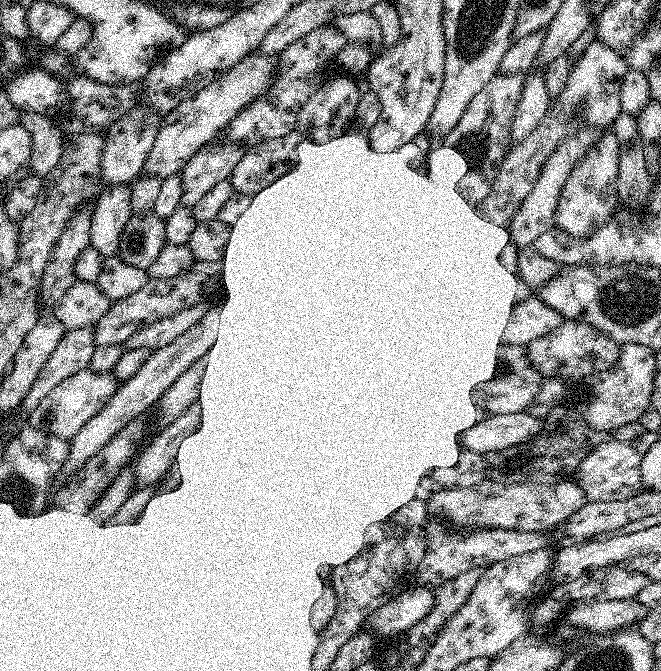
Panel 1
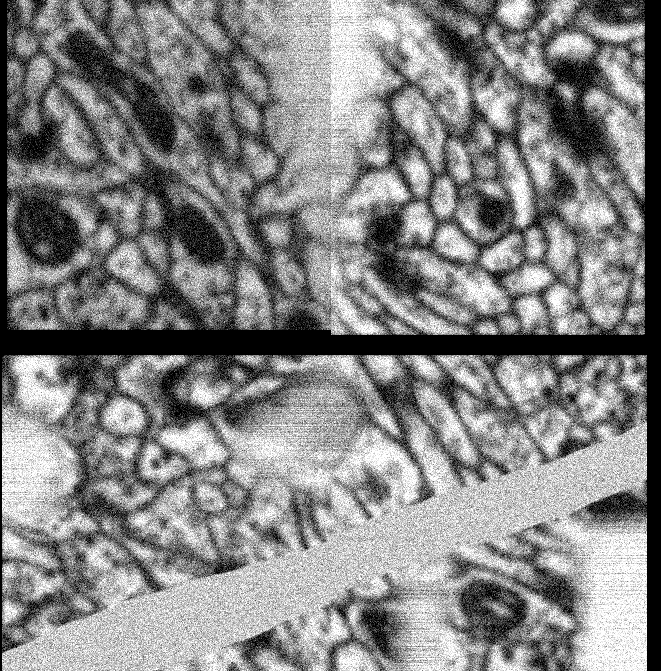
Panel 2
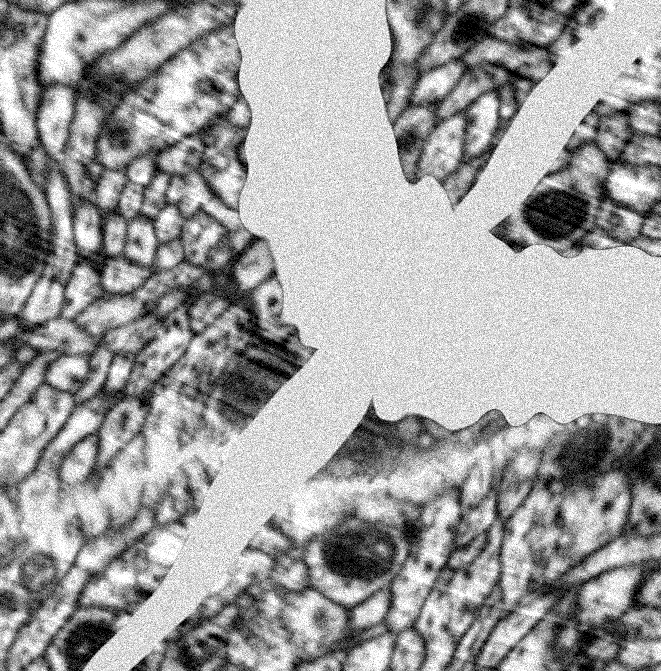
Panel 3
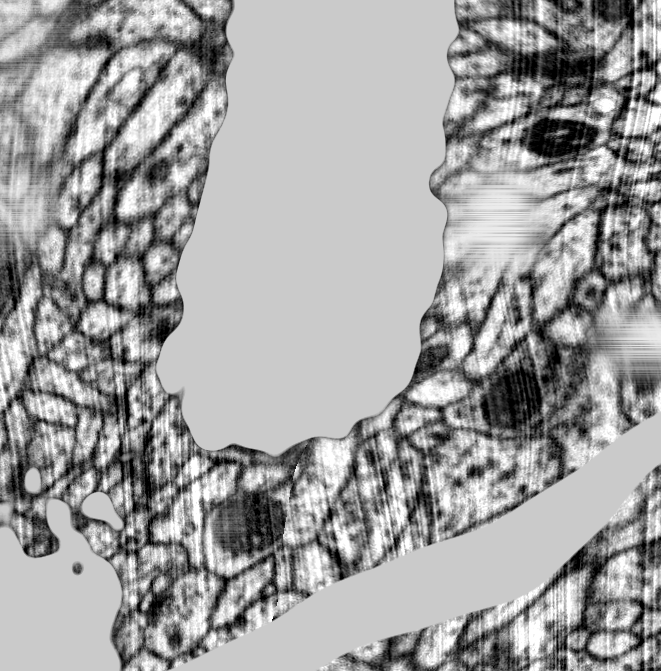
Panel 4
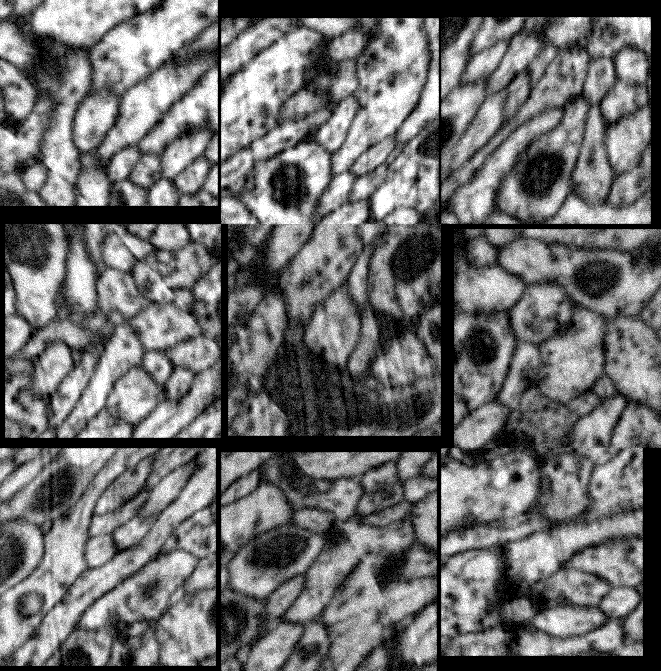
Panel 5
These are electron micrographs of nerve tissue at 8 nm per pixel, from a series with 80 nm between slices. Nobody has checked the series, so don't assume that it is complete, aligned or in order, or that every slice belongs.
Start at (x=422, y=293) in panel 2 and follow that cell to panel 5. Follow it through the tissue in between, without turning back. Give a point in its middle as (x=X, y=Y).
(x=198, y=354)

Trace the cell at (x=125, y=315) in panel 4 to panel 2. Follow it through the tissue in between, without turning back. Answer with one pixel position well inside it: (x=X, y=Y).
(x=504, y=256)

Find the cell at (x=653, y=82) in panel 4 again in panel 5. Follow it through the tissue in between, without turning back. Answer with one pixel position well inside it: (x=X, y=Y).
(x=601, y=77)

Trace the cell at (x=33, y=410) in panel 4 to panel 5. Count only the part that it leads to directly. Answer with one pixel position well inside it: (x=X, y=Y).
(x=133, y=398)

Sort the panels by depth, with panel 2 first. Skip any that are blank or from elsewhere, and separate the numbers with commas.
2, 1, 5, 3, 4

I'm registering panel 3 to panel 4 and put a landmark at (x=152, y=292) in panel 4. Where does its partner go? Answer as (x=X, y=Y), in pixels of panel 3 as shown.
(x=160, y=259)

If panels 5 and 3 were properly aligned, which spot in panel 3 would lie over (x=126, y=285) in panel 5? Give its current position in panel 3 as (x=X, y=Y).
(x=95, y=278)

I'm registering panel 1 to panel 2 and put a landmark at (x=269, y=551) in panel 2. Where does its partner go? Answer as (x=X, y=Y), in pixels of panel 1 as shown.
(x=369, y=560)

